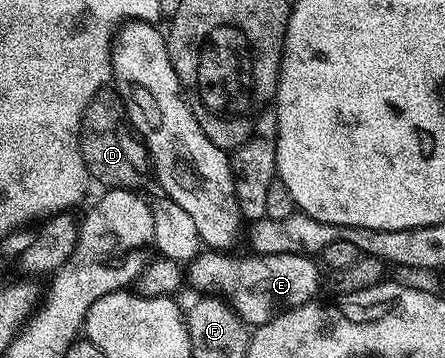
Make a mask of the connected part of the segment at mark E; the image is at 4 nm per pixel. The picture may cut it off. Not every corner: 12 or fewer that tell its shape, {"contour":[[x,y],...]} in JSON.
{"contour":[[206,249],[190,287],[224,298],[250,328],[318,297],[308,254],[240,261]]}

